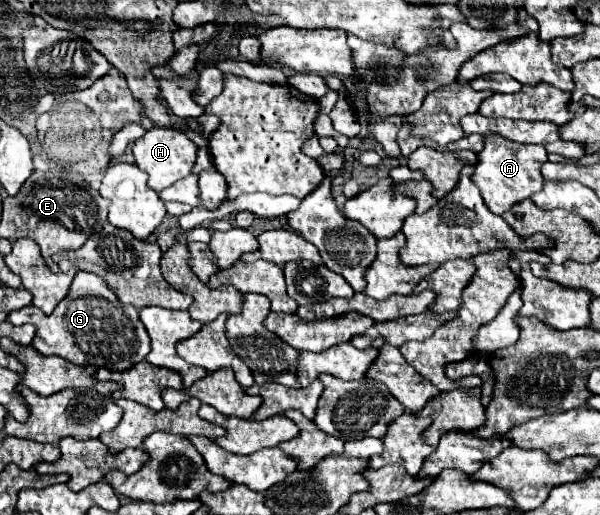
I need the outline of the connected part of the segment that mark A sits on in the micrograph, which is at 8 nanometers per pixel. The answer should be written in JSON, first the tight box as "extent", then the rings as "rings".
{"extent":[471,133,547,215],"rings":[[[491,133],[485,137],[485,147],[479,153],[479,163],[477,163],[471,179],[479,187],[485,205],[495,215],[501,215],[501,213],[509,211],[515,203],[541,191],[541,187],[543,187],[541,165],[545,161],[547,161],[547,151],[543,147],[519,145],[515,141],[509,141],[501,135]]]}

